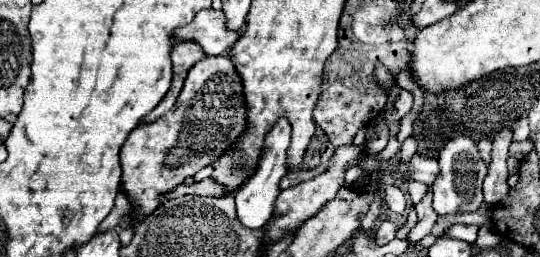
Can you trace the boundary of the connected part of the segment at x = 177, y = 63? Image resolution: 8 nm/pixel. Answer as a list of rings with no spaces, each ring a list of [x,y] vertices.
[[[180,42],[180,44],[176,44],[176,46],[172,48],[172,66],[174,66],[172,86],[170,86],[168,94],[164,96],[164,100],[160,102],[160,106],[156,106],[156,108],[152,110],[152,114],[146,114],[146,116],[142,118],[144,122],[154,122],[156,118],[160,118],[164,112],[168,112],[168,110],[174,106],[174,102],[176,102],[176,98],[178,98],[178,94],[180,94],[180,90],[182,90],[182,84],[184,84],[184,80],[186,80],[188,70],[190,70],[198,60],[202,60],[204,56],[206,56],[204,50],[202,50],[196,42]]]

